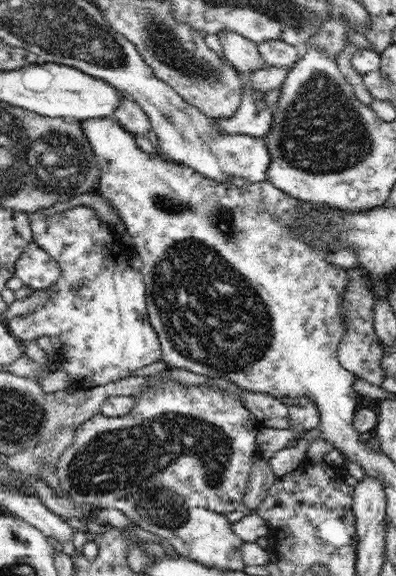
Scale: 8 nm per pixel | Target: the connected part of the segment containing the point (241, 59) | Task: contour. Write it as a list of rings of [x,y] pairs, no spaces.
[[[230,29],[219,31],[216,36],[222,46],[223,58],[232,63],[241,75],[251,74],[265,66],[254,41]]]

